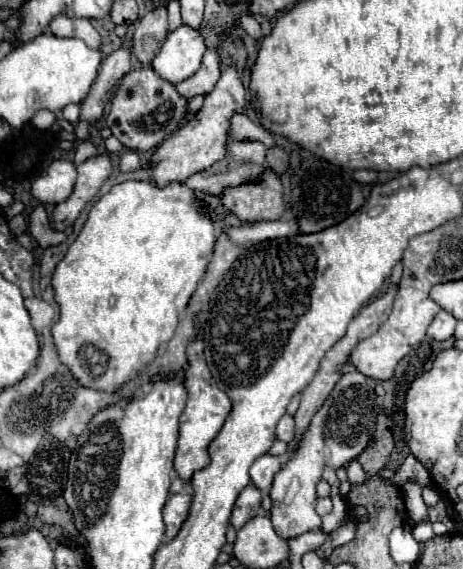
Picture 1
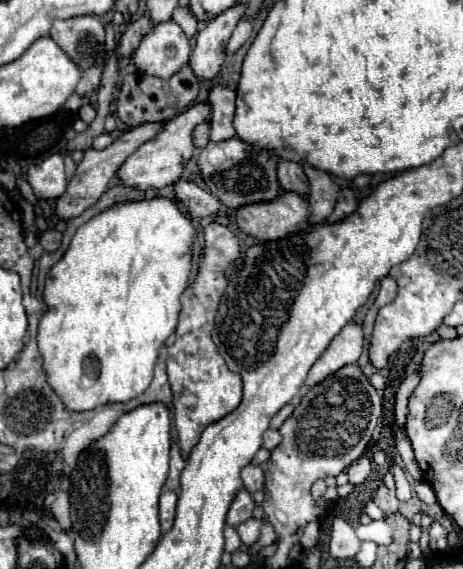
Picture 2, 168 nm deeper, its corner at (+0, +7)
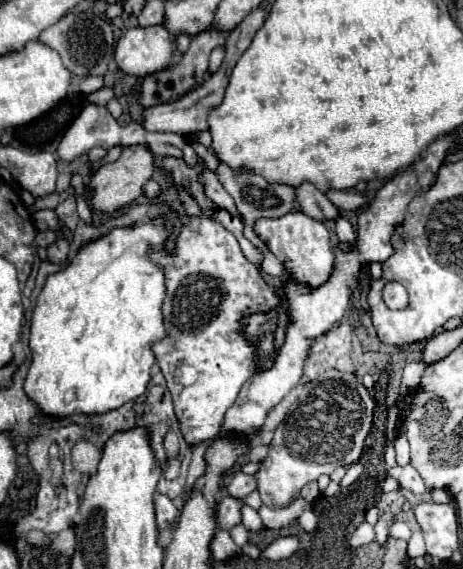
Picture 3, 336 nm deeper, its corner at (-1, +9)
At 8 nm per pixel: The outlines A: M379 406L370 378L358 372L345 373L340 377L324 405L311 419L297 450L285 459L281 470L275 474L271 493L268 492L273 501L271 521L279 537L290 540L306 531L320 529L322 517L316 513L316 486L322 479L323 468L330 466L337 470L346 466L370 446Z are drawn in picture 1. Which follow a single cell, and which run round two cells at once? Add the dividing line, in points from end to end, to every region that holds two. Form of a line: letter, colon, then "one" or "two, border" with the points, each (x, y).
A: one

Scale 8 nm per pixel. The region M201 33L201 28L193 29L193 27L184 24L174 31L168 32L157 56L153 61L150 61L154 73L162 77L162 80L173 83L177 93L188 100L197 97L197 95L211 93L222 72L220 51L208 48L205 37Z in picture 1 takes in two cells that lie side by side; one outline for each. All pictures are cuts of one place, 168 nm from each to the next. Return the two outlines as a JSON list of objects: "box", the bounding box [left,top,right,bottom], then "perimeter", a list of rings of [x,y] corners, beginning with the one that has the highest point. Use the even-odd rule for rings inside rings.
[{"box":[150,24,208,84],"perimeter":[[[184,24],[168,32],[157,56],[150,61],[154,73],[173,84],[197,73],[208,49],[201,33],[201,28],[193,29]]]},{"box":[174,49,221,100],"perimeter":[[[206,49],[203,61],[197,73],[184,81],[174,84],[178,94],[184,99],[191,100],[197,95],[207,95],[213,91],[221,75],[220,51]]]}]

